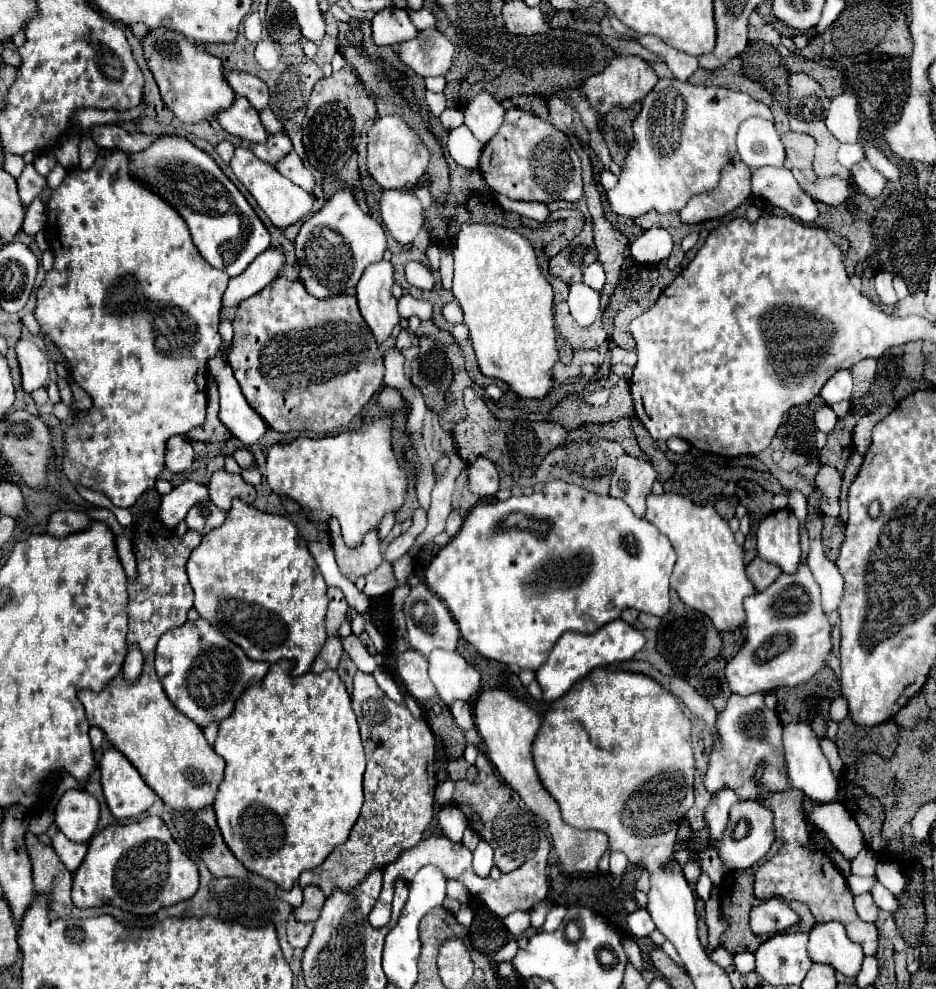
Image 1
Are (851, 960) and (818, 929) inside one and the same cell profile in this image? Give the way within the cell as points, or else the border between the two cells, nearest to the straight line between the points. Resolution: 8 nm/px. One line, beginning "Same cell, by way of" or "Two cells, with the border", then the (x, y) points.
Same cell, by way of (840, 956)

